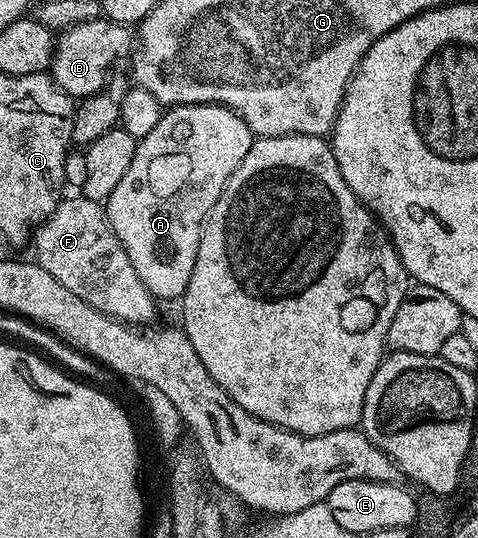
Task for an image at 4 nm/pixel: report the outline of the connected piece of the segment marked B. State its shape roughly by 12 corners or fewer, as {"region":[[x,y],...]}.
{"region":[[81,22],[56,39],[49,75],[66,96],[101,91],[132,52],[128,25]]}

